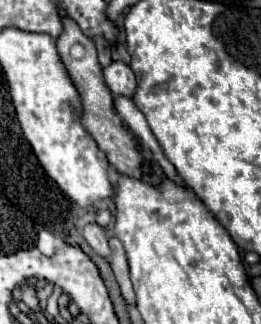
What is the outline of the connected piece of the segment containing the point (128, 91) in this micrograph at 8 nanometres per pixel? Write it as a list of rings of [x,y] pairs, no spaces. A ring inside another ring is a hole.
[[[113,62],[107,68],[103,68],[103,76],[105,76],[105,82],[107,82],[109,90],[115,96],[127,96],[127,98],[131,98],[135,94],[135,90],[137,90],[135,74],[123,62]]]

